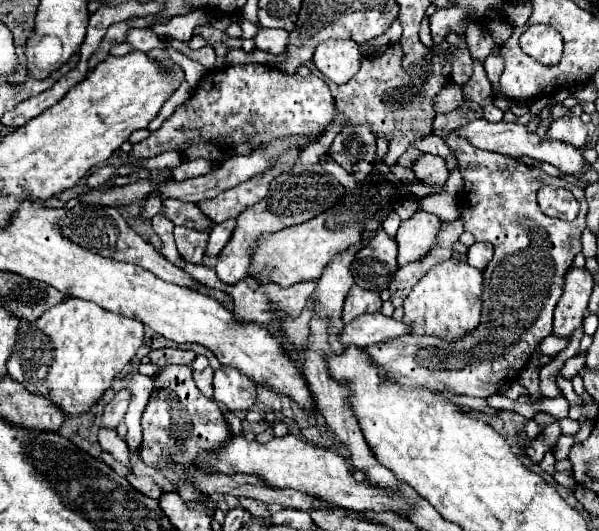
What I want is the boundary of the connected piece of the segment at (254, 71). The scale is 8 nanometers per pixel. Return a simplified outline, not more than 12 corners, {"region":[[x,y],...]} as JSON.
{"region":[[222,66],[128,164],[178,150],[222,164],[276,138],[318,142],[322,78]]}

